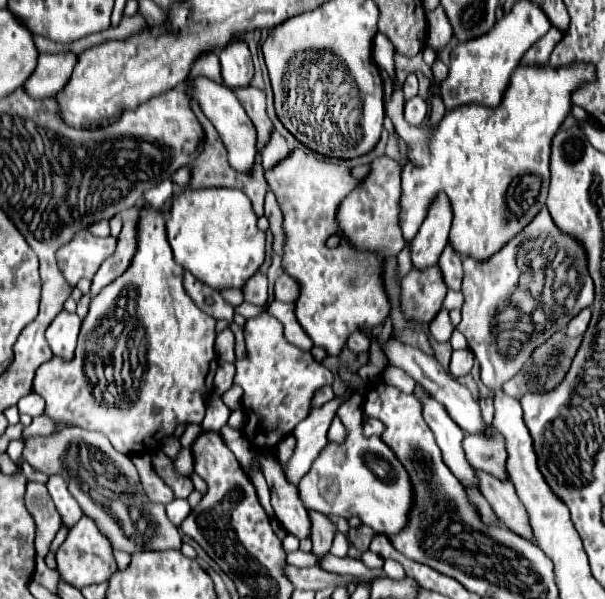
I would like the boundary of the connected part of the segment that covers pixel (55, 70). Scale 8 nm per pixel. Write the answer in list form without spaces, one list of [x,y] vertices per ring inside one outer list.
[[[44,53],[38,57],[38,67],[34,69],[34,75],[26,79],[24,89],[34,99],[54,97],[68,81],[72,67],[76,63],[74,53]]]

